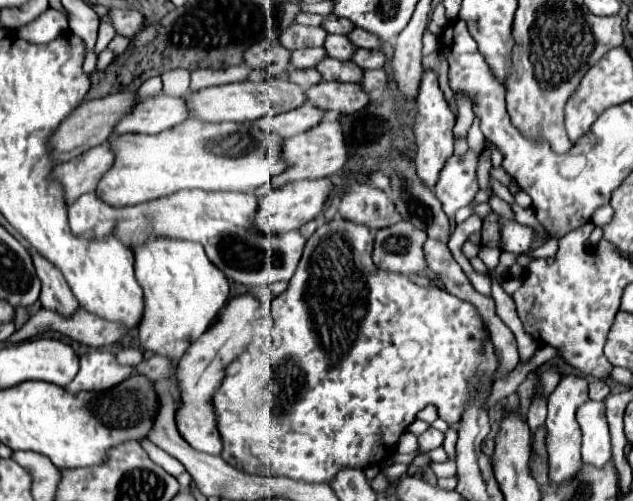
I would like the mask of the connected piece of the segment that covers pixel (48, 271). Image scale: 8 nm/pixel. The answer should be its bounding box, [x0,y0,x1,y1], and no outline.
[31,250,79,318]

